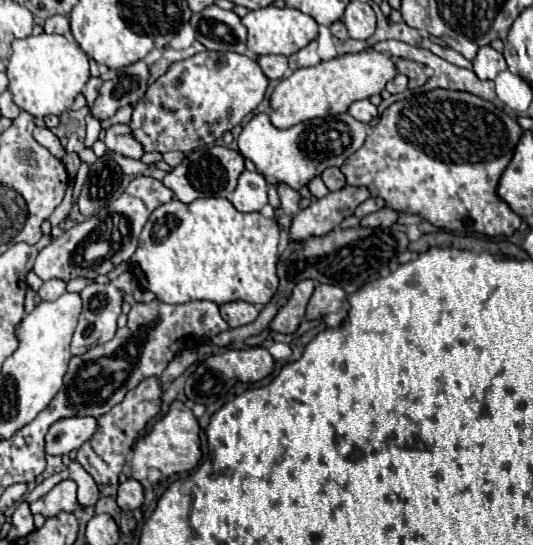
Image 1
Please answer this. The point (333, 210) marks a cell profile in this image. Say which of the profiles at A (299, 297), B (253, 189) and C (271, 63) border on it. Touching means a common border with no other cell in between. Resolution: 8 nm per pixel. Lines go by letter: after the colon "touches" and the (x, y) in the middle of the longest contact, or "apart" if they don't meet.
A: apart
B: apart
C: apart

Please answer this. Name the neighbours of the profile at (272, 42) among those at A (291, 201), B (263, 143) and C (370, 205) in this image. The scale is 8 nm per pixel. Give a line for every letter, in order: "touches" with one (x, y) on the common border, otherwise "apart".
A: apart
B: apart
C: apart

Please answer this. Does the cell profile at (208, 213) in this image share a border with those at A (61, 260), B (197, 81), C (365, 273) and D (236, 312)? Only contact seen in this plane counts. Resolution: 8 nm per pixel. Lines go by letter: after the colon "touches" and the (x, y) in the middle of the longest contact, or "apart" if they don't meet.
A: touches (145, 222)
B: apart
C: touches (277, 281)
D: touches (239, 300)

